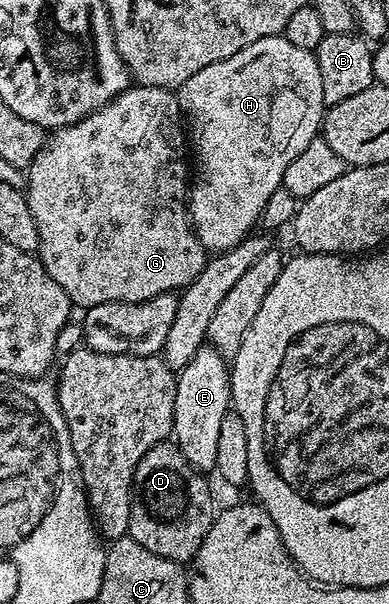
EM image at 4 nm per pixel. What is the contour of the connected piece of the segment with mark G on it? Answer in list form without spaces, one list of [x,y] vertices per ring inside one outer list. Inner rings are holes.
[[[134,84],[121,92],[114,101],[108,101],[94,113],[88,113],[83,119],[64,125],[61,129],[52,130],[46,136],[44,145],[41,146],[31,164],[27,166],[25,198],[31,207],[31,216],[35,218],[35,227],[39,227],[39,247],[36,256],[41,266],[47,271],[47,275],[51,275],[51,279],[55,279],[55,283],[59,283],[59,287],[67,291],[70,302],[74,306],[88,307],[112,301],[139,303],[147,299],[155,299],[155,295],[177,293],[186,289],[197,278],[207,260],[207,251],[201,246],[201,241],[193,230],[193,222],[189,220],[187,194],[190,188],[191,161],[187,156],[187,129],[183,124],[183,114],[181,104],[177,102],[177,93],[172,89]]]

